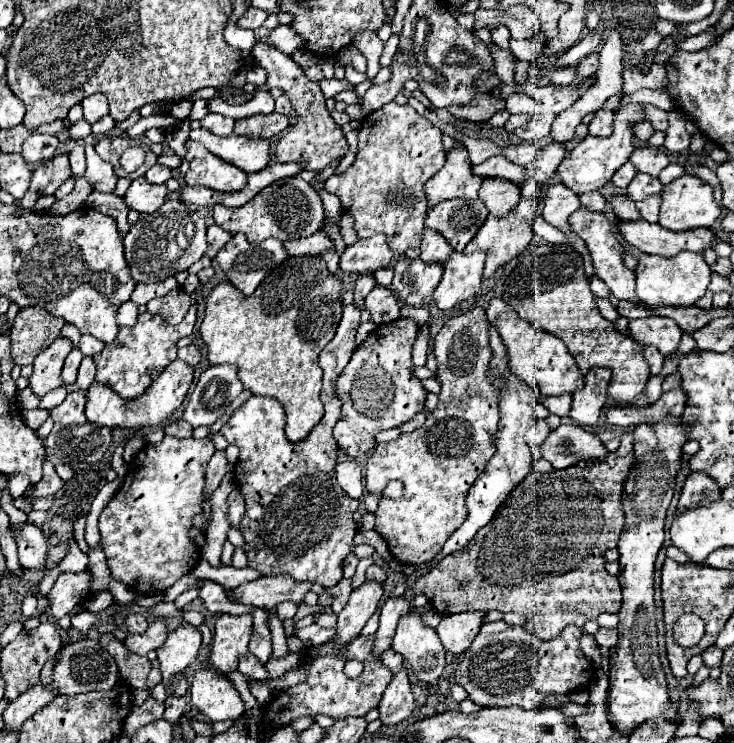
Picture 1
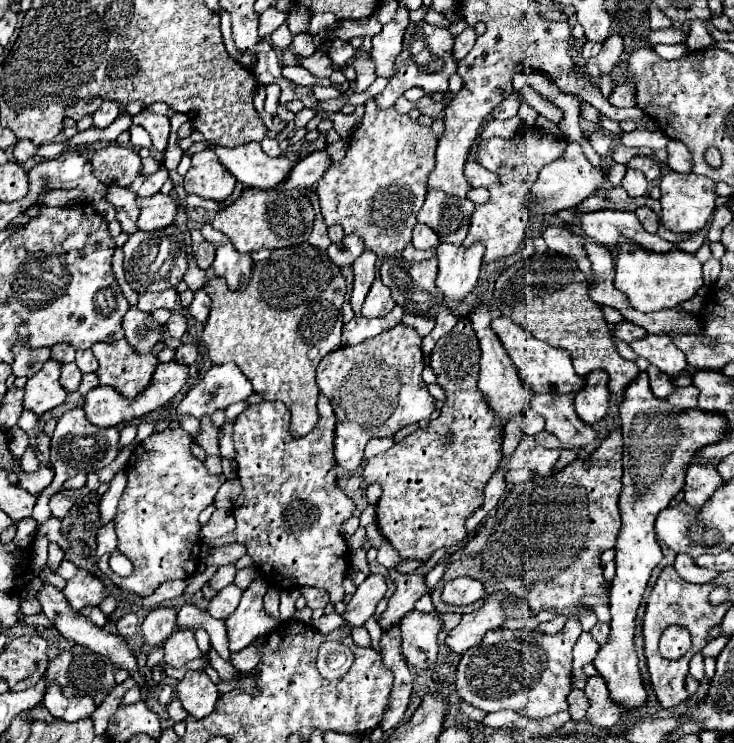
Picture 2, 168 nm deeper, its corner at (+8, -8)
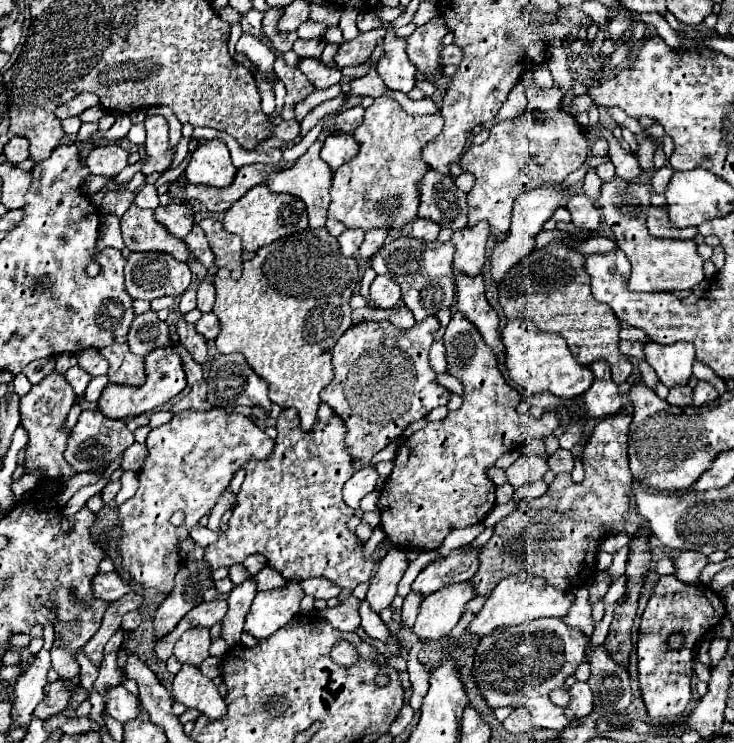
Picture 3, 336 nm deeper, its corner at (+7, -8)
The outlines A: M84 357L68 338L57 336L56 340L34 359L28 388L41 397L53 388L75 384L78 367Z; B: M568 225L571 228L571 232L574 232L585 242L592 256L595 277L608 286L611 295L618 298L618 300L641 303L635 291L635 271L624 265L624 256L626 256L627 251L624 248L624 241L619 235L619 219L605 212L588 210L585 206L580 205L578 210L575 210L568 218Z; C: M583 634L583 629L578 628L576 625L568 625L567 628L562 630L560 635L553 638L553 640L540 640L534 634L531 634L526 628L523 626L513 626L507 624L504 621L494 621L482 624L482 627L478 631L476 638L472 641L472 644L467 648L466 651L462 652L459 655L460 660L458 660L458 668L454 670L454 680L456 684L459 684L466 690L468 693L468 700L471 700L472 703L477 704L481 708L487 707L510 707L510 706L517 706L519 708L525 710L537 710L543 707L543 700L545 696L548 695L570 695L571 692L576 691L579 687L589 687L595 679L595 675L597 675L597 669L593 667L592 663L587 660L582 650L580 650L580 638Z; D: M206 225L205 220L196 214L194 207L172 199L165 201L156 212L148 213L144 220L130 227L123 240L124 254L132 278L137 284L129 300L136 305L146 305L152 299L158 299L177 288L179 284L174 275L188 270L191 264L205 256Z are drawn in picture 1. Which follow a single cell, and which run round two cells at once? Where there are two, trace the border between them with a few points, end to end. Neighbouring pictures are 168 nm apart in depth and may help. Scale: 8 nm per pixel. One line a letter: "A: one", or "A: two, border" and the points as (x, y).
A: two, border (73, 347), (65, 356), (60, 370), (63, 384)
B: one
C: one
D: two, border (173, 277), (169, 276), (157, 282), (137, 283)

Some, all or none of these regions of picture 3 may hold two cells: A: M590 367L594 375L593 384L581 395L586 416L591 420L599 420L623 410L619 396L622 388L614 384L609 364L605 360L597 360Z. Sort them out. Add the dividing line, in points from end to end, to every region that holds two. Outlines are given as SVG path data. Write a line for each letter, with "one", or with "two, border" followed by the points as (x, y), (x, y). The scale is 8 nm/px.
A: one

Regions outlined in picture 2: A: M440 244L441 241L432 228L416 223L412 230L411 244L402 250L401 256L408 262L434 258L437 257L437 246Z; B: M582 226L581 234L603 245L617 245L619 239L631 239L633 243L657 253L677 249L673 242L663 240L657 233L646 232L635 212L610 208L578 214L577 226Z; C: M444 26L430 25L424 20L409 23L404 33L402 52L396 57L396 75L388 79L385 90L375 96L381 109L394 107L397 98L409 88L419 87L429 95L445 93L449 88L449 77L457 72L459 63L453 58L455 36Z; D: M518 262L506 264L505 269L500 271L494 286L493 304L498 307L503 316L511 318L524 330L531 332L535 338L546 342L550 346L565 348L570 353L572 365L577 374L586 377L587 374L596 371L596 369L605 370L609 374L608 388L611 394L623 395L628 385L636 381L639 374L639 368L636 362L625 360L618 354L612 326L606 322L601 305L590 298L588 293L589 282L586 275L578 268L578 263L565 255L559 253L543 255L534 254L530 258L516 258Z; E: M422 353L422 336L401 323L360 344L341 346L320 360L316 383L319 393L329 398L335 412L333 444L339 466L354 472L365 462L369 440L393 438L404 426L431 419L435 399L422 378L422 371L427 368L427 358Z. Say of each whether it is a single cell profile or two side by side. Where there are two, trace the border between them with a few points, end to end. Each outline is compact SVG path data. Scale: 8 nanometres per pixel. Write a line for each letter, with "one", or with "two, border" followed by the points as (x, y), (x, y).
A: two, border (411, 242), (418, 249), (423, 250), (436, 247)
B: one
C: one
D: one
E: one

